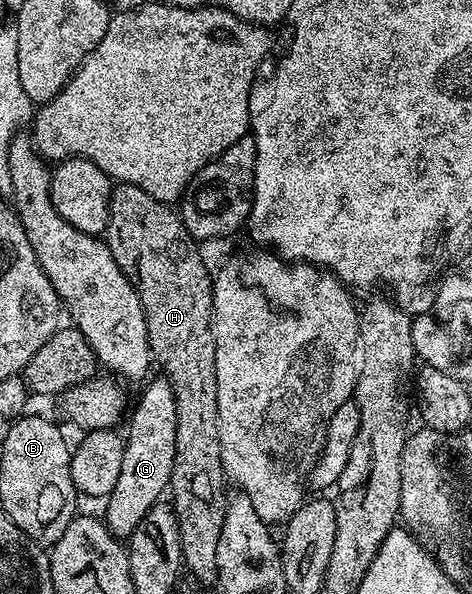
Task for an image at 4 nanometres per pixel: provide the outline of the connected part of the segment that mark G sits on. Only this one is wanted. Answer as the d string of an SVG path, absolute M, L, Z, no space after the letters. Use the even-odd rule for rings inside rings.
M166 379L152 381L144 389L136 410L132 413L132 422L124 437L122 471L118 471L118 483L109 491L106 498L102 520L112 536L128 539L142 523L152 507L165 496L171 483L171 471L168 465L174 465L176 450L176 400L172 385Z

